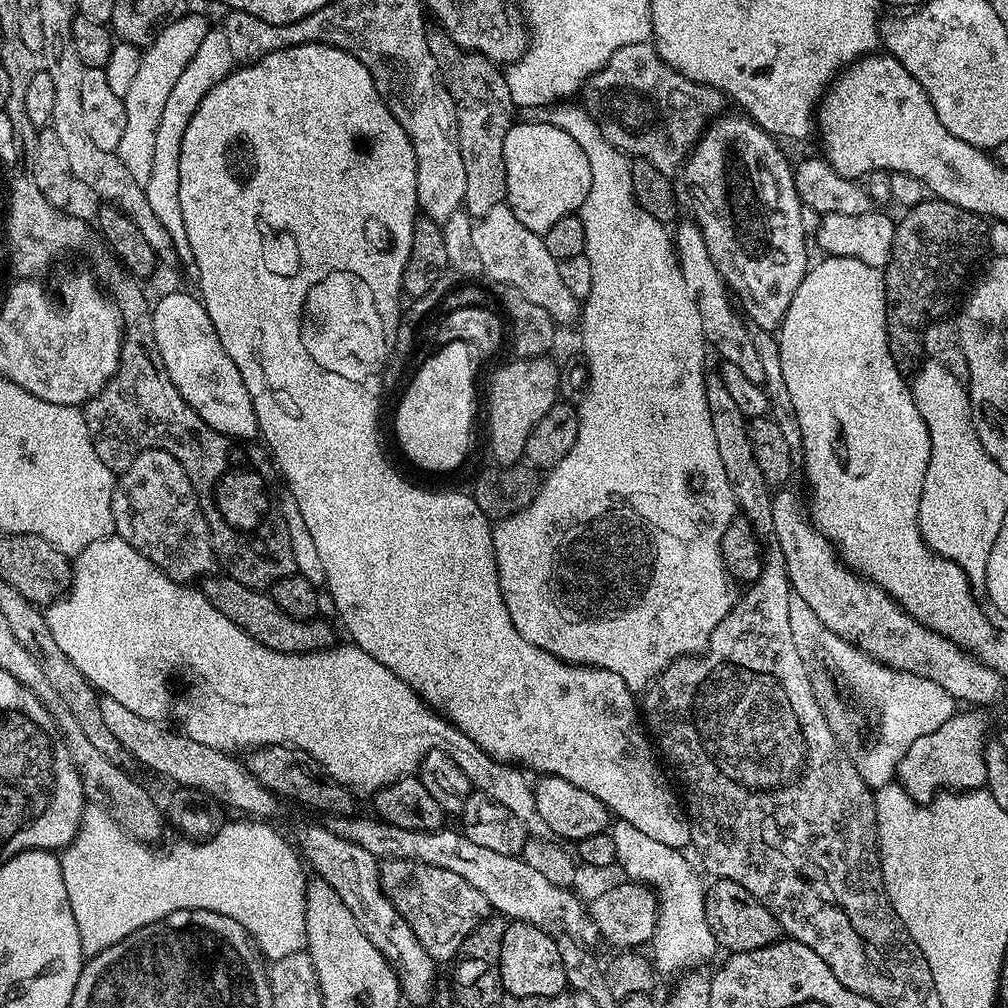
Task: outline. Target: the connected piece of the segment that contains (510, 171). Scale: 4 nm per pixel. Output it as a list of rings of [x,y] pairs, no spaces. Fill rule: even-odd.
[[[513,123],[506,134],[504,161],[506,162],[506,203],[508,208],[526,226],[526,230],[543,234],[561,218],[577,215],[590,194],[590,162],[582,154],[582,146],[549,124]]]

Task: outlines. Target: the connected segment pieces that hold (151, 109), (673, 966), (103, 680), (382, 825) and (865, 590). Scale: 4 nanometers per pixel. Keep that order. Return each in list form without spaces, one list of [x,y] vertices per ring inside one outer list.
[[[194,12],[185,13],[185,16],[166,26],[166,29],[158,34],[158,38],[147,45],[140,55],[137,73],[123,96],[126,106],[125,133],[122,134],[116,151],[130,176],[139,185],[144,186],[150,180],[151,165],[154,163],[155,135],[158,134],[163,107],[166,106],[179,75],[186,70],[186,64],[191,58],[194,58],[194,53],[208,33],[209,27],[209,21],[206,22],[204,17]]]
[[[625,820],[615,821],[610,831],[614,838],[617,865],[627,875],[625,877],[635,883],[647,884],[657,894],[659,916],[650,941],[650,949],[652,948],[653,952],[651,952],[652,961],[657,975],[664,979],[664,977],[668,978],[678,973],[681,975],[701,967],[702,962],[708,961],[715,952],[718,952],[718,945],[706,920],[704,882],[701,882],[689,860],[684,856],[686,854],[681,849],[665,846],[662,842],[647,837],[646,834],[642,833],[642,830],[636,830]]]
[[[109,534],[103,536],[98,542],[90,542],[90,546],[86,546],[86,550],[82,550],[74,558],[72,585],[59,600],[53,600],[51,604],[47,605],[43,609],[43,613],[50,626],[50,634],[54,634],[54,642],[58,642],[62,654],[66,654],[66,658],[70,658],[70,662],[74,662],[74,666],[78,666],[78,670],[82,670],[82,674],[91,682],[97,693],[114,698],[114,702],[127,706],[129,710],[134,710],[134,714],[138,714],[142,718],[155,721],[164,718],[160,716],[166,715],[172,708],[172,680],[180,680],[181,686],[184,687],[184,705],[180,708],[180,716],[184,719],[182,731],[184,735],[194,738],[194,742],[202,742],[202,746],[214,746],[230,754],[236,750],[234,748],[251,750],[271,744],[292,744],[296,748],[306,750],[324,767],[324,771],[329,772],[337,782],[356,794],[359,792],[375,794],[384,785],[393,784],[403,776],[415,773],[419,769],[424,755],[430,749],[437,748],[450,754],[450,758],[454,758],[454,762],[458,762],[458,766],[471,780],[475,791],[486,794],[494,803],[500,803],[510,810],[533,837],[549,835],[546,822],[542,822],[542,814],[538,814],[538,802],[534,802],[533,785],[530,780],[528,784],[527,778],[523,776],[525,773],[517,765],[496,760],[490,754],[486,754],[486,750],[482,750],[482,746],[478,746],[478,742],[474,742],[462,730],[455,728],[435,708],[428,707],[417,692],[412,691],[410,686],[406,686],[406,682],[402,682],[402,678],[398,678],[398,674],[386,670],[386,666],[382,666],[382,662],[370,658],[370,654],[366,654],[366,650],[357,648],[351,642],[345,642],[345,644],[340,642],[331,648],[324,649],[323,652],[294,652],[291,654],[275,652],[262,646],[262,642],[250,638],[250,634],[246,634],[246,630],[242,630],[237,624],[230,622],[230,618],[226,618],[226,614],[221,614],[204,597],[203,591],[196,589],[195,592],[194,589],[195,587],[171,580],[165,572],[158,570],[158,566],[154,566],[154,562],[150,562],[142,553],[134,550],[134,546],[127,544],[121,536]]]
[[[332,814],[327,817],[326,826],[334,834],[362,846],[377,860],[416,860],[427,865],[439,866],[451,873],[464,877],[486,898],[488,905],[509,919],[529,921],[545,930],[558,930],[585,946],[599,943],[600,931],[592,920],[587,905],[567,887],[552,884],[543,874],[529,866],[522,857],[499,854],[481,847],[463,834],[463,831],[450,828],[434,832],[410,831],[396,827],[383,820],[357,814]]]
[[[780,490],[772,497],[772,514],[774,516],[774,530],[772,536],[782,546],[782,558],[786,558],[786,574],[792,584],[795,596],[802,598],[810,610],[838,638],[850,642],[858,650],[862,650],[871,660],[890,666],[894,670],[902,670],[910,674],[918,674],[922,682],[935,686],[939,691],[950,694],[961,705],[980,706],[976,704],[992,704],[1000,696],[1006,684],[1005,677],[1000,676],[980,661],[977,656],[971,656],[969,652],[959,648],[954,642],[950,642],[942,634],[938,634],[929,628],[923,628],[914,617],[906,614],[904,609],[888,595],[885,589],[880,588],[870,580],[865,580],[859,572],[853,572],[843,559],[838,555],[838,549],[832,541],[824,535],[812,523],[806,504],[799,500],[792,492]]]

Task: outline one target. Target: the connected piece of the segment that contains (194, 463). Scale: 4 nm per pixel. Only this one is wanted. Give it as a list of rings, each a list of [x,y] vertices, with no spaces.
[[[123,279],[113,286],[113,293],[111,292],[116,308],[124,320],[124,340],[120,343],[120,361],[116,367],[116,375],[82,408],[88,437],[92,439],[94,450],[114,474],[126,471],[138,454],[151,448],[160,448],[166,454],[178,458],[182,470],[186,470],[186,478],[190,478],[198,494],[198,502],[212,535],[212,548],[216,551],[219,567],[246,586],[271,589],[278,578],[286,578],[296,572],[294,550],[290,550],[290,530],[286,530],[286,522],[280,513],[281,497],[276,496],[278,472],[274,461],[259,443],[256,445],[256,442],[234,440],[231,436],[214,430],[214,426],[202,422],[198,413],[186,402],[186,398],[178,394],[178,386],[170,382],[170,374],[166,374],[162,354],[158,354],[158,342],[154,342],[150,300],[144,297],[144,292],[140,289],[143,287],[135,279]]]

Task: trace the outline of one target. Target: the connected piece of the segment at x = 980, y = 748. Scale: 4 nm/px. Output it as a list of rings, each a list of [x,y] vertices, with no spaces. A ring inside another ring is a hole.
[[[960,710],[938,730],[918,738],[906,750],[898,769],[898,783],[916,799],[917,804],[927,804],[933,796],[945,790],[980,790],[988,783],[984,735],[988,724],[976,710]]]

